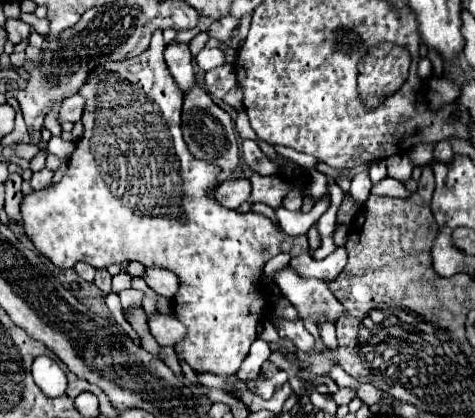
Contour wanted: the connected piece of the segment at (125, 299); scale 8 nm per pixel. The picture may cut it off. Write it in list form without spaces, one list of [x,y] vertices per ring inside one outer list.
[[[124,289],[118,295],[120,295],[120,301],[122,301],[124,309],[128,309],[128,307],[132,307],[136,303],[142,303],[142,299],[144,299],[142,291],[136,291],[136,289]]]

